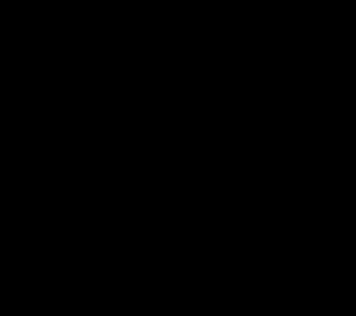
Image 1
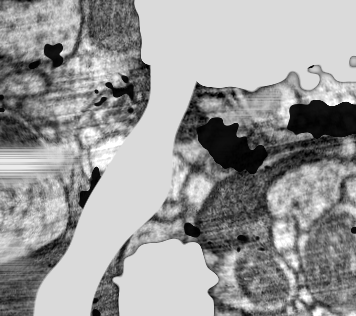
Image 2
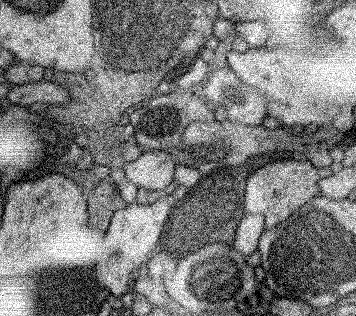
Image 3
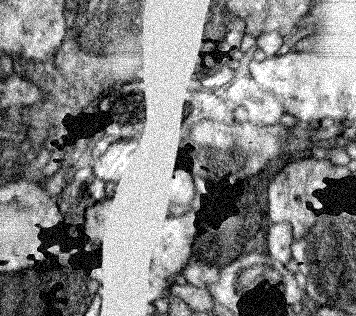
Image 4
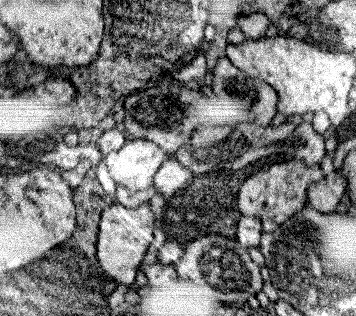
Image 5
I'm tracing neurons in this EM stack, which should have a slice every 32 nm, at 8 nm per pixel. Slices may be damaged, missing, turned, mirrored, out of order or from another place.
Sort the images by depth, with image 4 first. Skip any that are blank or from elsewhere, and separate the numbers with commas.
4, 3, 5, 2

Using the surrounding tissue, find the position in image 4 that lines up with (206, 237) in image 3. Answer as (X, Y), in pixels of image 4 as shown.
(241, 246)

